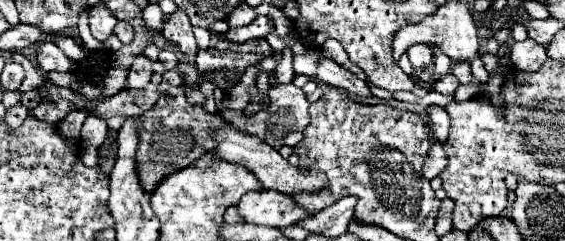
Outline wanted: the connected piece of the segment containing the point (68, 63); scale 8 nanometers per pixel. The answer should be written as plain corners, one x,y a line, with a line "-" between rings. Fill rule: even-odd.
46,41
38,47
38,65
42,71
74,71
74,61
66,57
60,47
52,41

